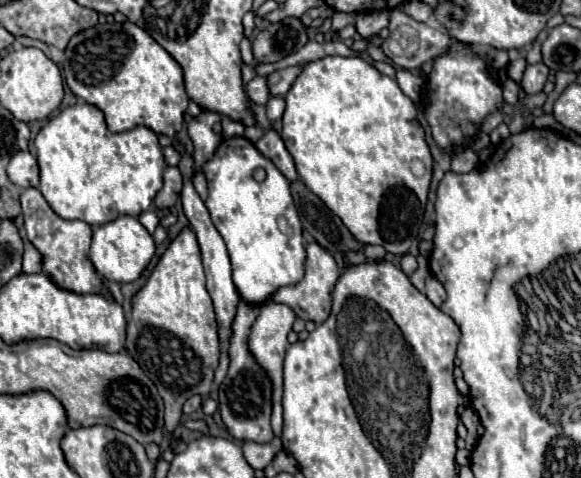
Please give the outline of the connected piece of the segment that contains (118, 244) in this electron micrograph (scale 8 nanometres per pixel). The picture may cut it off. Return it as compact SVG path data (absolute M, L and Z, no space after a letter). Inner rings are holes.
M121 215L115 221L105 223L93 231L91 261L97 273L107 281L117 281L117 283L137 281L141 273L147 269L147 265L151 263L153 255L155 255L155 241L135 217Z

